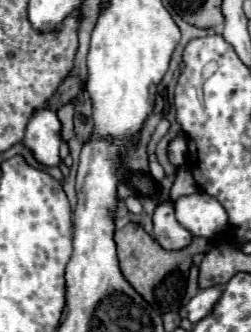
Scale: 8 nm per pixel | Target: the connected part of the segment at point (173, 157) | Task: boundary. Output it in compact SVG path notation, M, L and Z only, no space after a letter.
M176 137L172 143L170 143L170 161L174 165L182 165L184 159L186 159L186 139L184 137Z

